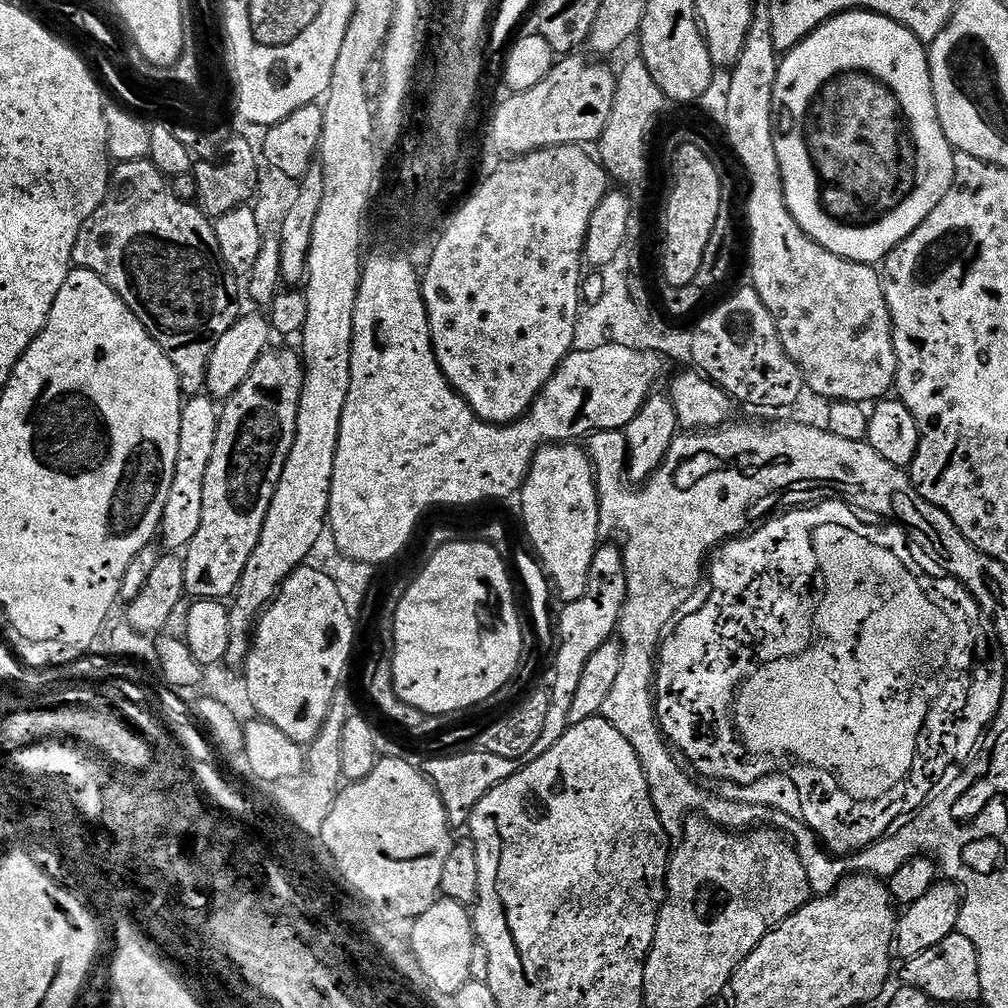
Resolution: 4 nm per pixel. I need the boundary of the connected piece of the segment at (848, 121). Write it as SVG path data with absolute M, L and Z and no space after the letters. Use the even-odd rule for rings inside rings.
M867 10L842 12L814 29L798 46L783 53L778 66L778 78L774 82L772 114L776 122L776 153L780 177L784 183L786 206L794 220L798 222L798 226L802 226L804 233L814 242L818 242L818 246L830 250L830 254L838 254L859 264L879 265L887 260L888 255L910 234L914 234L914 230L918 230L918 226L922 226L926 218L930 218L934 206L938 206L938 202L942 202L942 198L946 198L946 194L952 188L956 152L938 122L938 110L934 102L928 65L928 48L913 32L906 30L906 26L878 12ZM888 60L904 60L904 192L888 192Z

